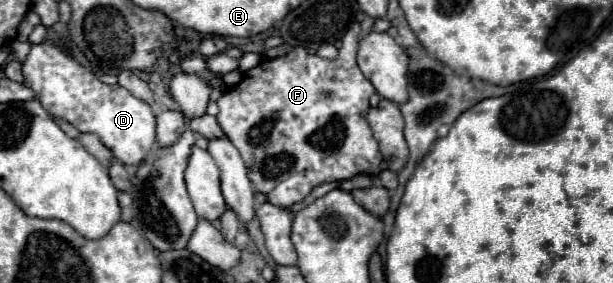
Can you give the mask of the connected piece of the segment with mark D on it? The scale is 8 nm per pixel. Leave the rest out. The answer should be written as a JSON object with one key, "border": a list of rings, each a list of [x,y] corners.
{"border":[[[51,43],[33,45],[23,61],[25,85],[31,87],[41,105],[55,117],[69,121],[75,129],[95,133],[123,165],[139,165],[155,147],[155,111],[129,91],[113,89],[99,81],[87,67],[65,55]]]}

